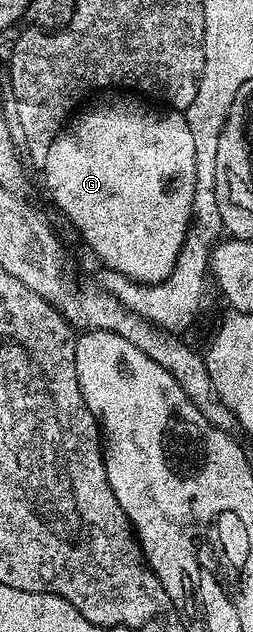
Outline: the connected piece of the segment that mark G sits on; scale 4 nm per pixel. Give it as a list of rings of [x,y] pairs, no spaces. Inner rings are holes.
[[[116,91],[101,97],[104,98],[89,109],[81,108],[54,139],[42,168],[44,185],[53,203],[80,232],[81,239],[92,248],[103,268],[113,269],[144,285],[156,285],[174,271],[192,221],[196,152],[190,123],[183,112],[157,107],[140,95]]]

